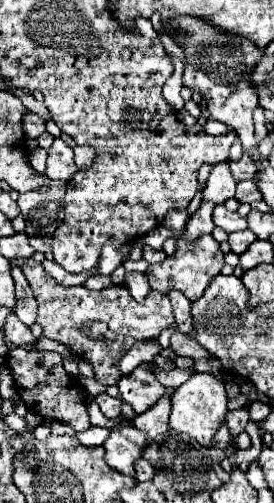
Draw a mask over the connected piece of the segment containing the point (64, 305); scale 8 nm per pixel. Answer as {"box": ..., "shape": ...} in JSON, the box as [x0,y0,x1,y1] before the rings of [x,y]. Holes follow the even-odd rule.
{"box":[22,258,174,386],"shape":[[[28,258],[22,266],[22,272],[26,276],[26,280],[30,282],[30,288],[32,288],[32,294],[34,298],[38,300],[38,324],[42,326],[44,330],[44,336],[46,338],[52,338],[56,342],[62,342],[62,344],[68,344],[72,348],[72,352],[78,356],[78,358],[84,358],[88,360],[92,366],[94,366],[94,376],[100,384],[106,384],[106,386],[112,386],[118,382],[120,374],[118,370],[114,368],[114,364],[124,356],[124,352],[138,340],[154,340],[160,336],[162,330],[166,330],[170,324],[174,324],[174,314],[172,314],[172,306],[170,306],[170,300],[166,294],[162,292],[154,292],[150,290],[150,294],[142,300],[142,302],[136,302],[132,298],[132,294],[128,292],[126,286],[108,286],[104,290],[88,290],[86,286],[72,286],[72,288],[66,288],[66,286],[60,286],[44,268],[42,264],[38,264],[34,258]],[[94,320],[102,320],[108,324],[108,330],[116,332],[116,338],[114,340],[106,340],[106,338],[90,338],[82,328],[84,324],[90,324]]]}

